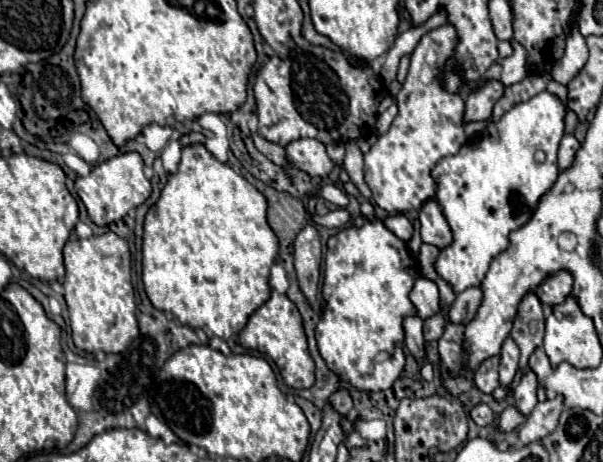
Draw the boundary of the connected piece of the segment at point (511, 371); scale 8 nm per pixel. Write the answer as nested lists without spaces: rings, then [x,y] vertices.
[[[507,337],[501,349],[501,365],[499,365],[499,385],[509,387],[515,379],[519,367],[519,347],[515,347],[515,341]]]

